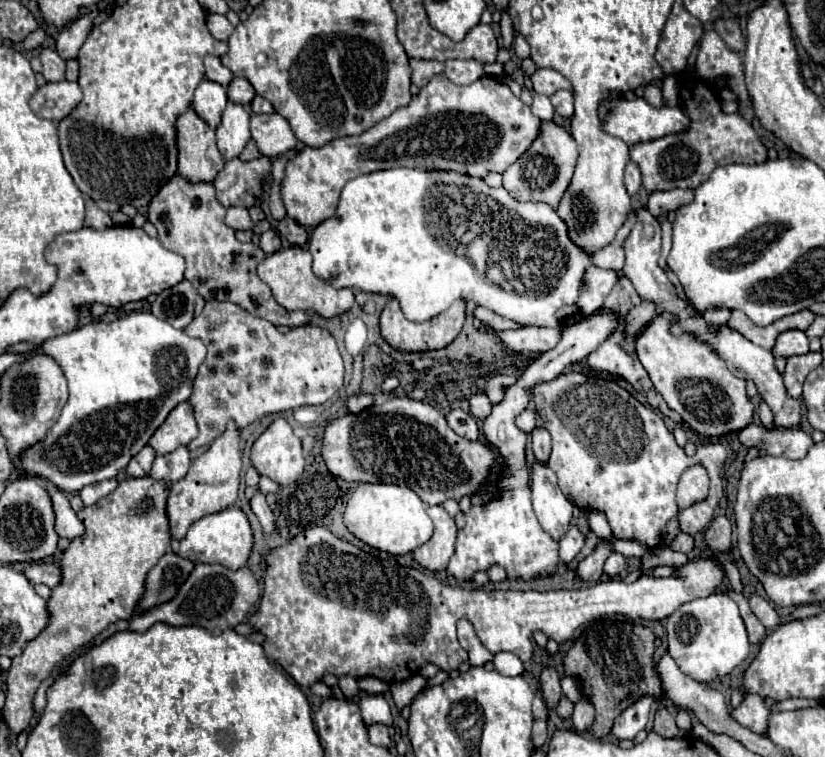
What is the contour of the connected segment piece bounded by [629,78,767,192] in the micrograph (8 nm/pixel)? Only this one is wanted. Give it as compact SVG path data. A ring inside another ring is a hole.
M687 78L687 84L683 86L687 88L689 94L689 110L685 112L691 118L691 128L681 132L681 134L671 134L671 136L663 136L659 140L651 140L645 144L635 144L629 154L631 160L641 168L641 176L643 176L643 186L649 192L655 190L673 190L673 188L689 188L695 190L699 184L703 184L709 174L717 168L717 166L727 166L727 164L761 164L767 160L767 148L761 144L757 132L753 130L753 126L739 114L723 114L719 100L713 92L713 88L703 82L701 78Z

